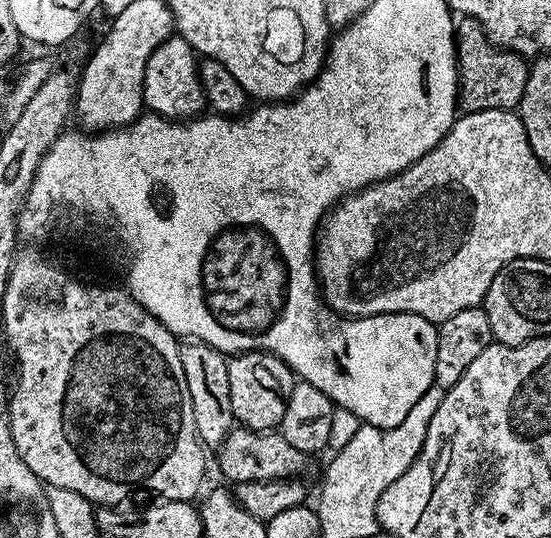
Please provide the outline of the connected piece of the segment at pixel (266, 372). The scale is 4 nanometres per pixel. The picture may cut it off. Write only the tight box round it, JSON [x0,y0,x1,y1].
[228,351,298,432]

